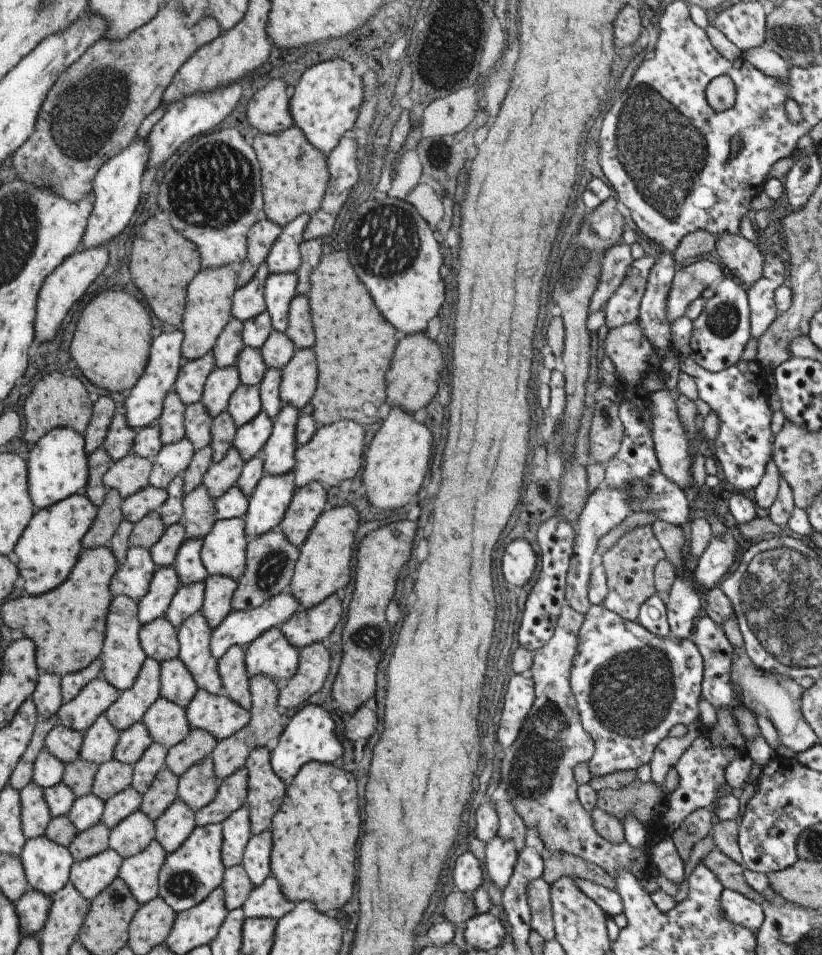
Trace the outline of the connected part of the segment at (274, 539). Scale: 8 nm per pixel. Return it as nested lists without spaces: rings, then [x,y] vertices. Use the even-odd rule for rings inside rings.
[[[279,528],[248,539],[245,550],[246,565],[237,579],[238,586],[232,594],[230,602],[232,610],[258,607],[268,598],[286,590],[298,557],[298,547],[293,546]]]

